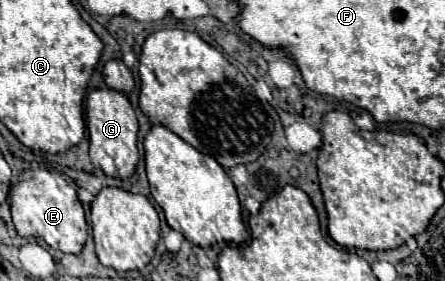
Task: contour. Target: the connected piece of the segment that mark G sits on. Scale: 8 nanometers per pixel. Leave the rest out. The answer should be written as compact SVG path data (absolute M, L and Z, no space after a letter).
M94 89L86 97L86 121L90 135L90 159L94 167L100 167L106 175L128 179L138 163L138 121L128 97L116 89Z

